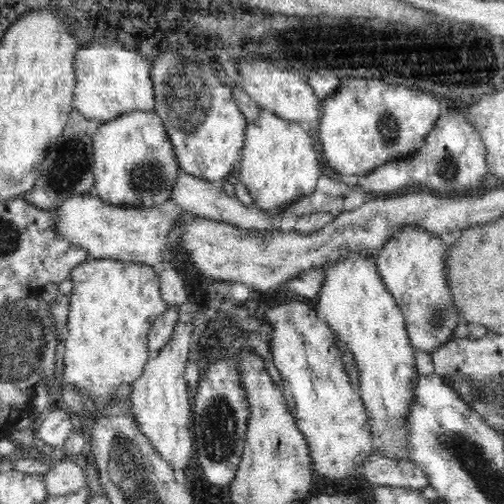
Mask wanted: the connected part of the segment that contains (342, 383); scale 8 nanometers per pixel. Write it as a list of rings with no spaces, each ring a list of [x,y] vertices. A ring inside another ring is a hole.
[[[290,302],[266,310],[264,322],[270,326],[270,353],[282,378],[283,395],[298,428],[307,440],[313,468],[327,478],[352,478],[372,448],[369,416],[356,388],[352,386],[336,347],[336,337],[315,306]]]

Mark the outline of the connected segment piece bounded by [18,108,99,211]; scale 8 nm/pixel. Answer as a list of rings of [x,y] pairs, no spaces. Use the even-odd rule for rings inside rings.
[[[72,108],[62,136],[47,148],[47,155],[41,164],[40,176],[29,191],[18,197],[40,210],[52,211],[68,197],[82,193],[93,193],[94,173],[92,140],[99,122],[88,120],[76,108]]]

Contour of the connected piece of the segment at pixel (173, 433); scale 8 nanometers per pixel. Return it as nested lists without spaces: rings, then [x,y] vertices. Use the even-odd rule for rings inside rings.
[[[183,312],[178,318],[171,340],[157,353],[156,357],[149,357],[142,370],[142,374],[132,382],[132,392],[130,396],[130,407],[134,413],[136,422],[140,430],[148,437],[148,440],[154,445],[154,448],[160,453],[160,456],[167,460],[175,469],[186,470],[190,464],[190,458],[194,453],[193,431],[192,431],[192,406],[190,397],[188,397],[188,385],[186,385],[185,371],[187,368],[188,356],[192,336],[194,336],[192,316]]]

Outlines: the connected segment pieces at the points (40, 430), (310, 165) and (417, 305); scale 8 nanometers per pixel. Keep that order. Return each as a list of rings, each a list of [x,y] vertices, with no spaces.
[[[54,409],[36,427],[36,432],[44,444],[60,448],[76,428],[74,417],[70,412],[64,409]]]
[[[261,107],[258,118],[247,122],[240,161],[233,177],[248,189],[254,204],[262,211],[278,215],[279,206],[316,190],[316,182],[322,174],[322,153],[314,149],[314,139],[308,134],[302,124],[284,120]]]
[[[409,225],[392,232],[387,244],[375,256],[384,285],[404,313],[412,347],[428,354],[449,342],[454,326],[460,322],[456,308],[452,308],[452,294],[446,284],[445,250],[446,246],[438,236]]]

